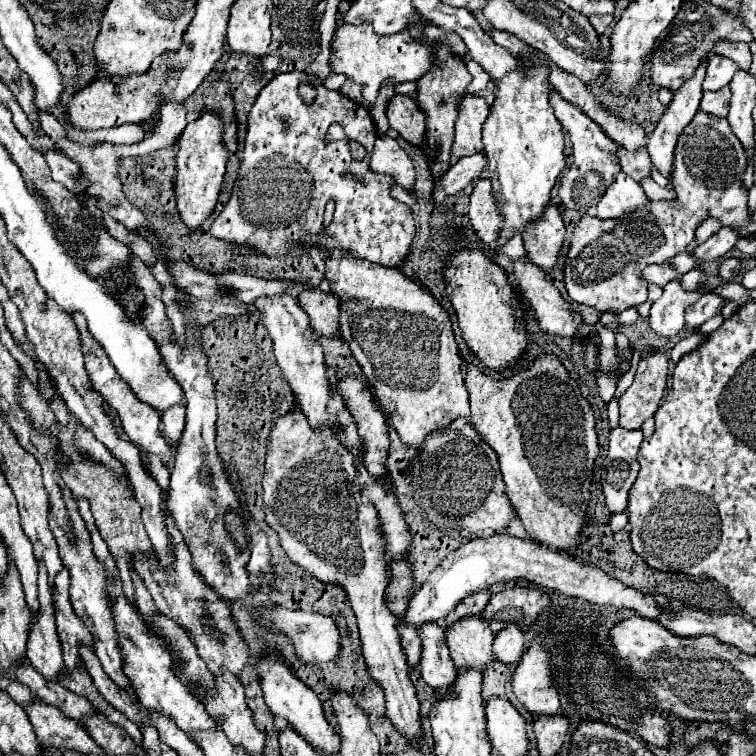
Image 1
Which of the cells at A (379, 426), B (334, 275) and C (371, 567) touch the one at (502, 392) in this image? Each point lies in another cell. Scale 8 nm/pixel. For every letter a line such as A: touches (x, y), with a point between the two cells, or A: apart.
A: apart
B: touches (468, 393)
C: apart

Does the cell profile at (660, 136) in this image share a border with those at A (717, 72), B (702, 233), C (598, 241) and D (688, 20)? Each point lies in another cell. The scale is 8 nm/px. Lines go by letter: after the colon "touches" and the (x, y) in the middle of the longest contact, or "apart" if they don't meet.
A: touches (704, 75)
B: apart
C: touches (676, 142)
D: touches (691, 75)

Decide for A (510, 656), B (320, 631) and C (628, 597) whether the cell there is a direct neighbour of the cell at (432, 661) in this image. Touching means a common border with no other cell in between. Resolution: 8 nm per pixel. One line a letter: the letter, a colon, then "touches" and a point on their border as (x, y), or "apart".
A: apart
B: apart
C: touches (431, 621)

